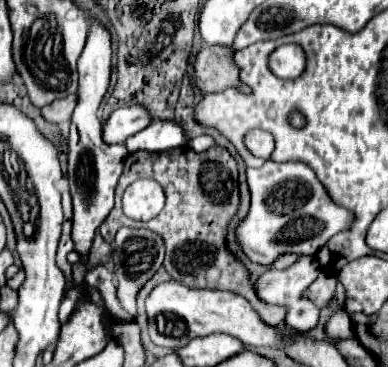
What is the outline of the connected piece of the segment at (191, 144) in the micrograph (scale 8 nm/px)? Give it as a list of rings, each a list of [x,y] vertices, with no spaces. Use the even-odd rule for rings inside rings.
[[[201,135],[194,138],[189,139],[188,141],[188,148],[196,151],[196,152],[203,152],[208,148],[214,146],[215,141],[210,135]]]

